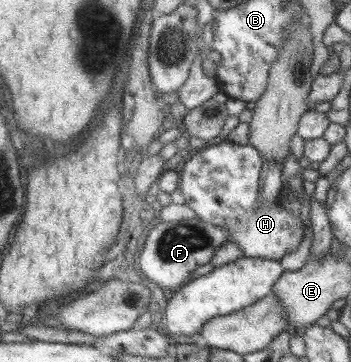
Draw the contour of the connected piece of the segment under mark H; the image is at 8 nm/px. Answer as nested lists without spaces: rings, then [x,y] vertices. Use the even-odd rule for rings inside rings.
[[[216,140],[184,159],[177,190],[184,196],[184,203],[195,211],[197,219],[227,229],[228,240],[235,241],[245,256],[279,261],[283,255],[295,251],[303,236],[303,225],[298,216],[293,216],[278,202],[262,204],[258,200],[258,176],[262,163],[261,155],[253,146]]]

